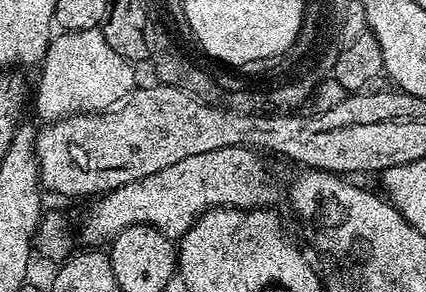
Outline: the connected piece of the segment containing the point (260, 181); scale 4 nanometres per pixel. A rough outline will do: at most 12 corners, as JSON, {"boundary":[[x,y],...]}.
{"boundary":[[209,150],[102,193],[83,232],[182,238],[211,208],[260,207],[258,151]]}

